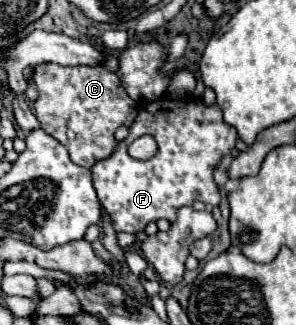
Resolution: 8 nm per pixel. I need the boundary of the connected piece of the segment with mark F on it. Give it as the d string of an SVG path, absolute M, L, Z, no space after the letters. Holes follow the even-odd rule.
M160 98L152 104L146 104L138 112L136 120L132 122L128 138L118 142L114 152L108 158L98 160L92 166L92 180L94 180L98 200L104 208L104 212L110 216L114 230L134 234L134 232L144 232L146 224L156 222L158 218L168 218L172 222L172 220L176 220L178 208L192 206L194 200L202 200L208 206L216 206L220 202L220 192L212 180L212 172L214 172L216 164L222 160L222 156L230 154L236 140L238 140L236 130L228 128L228 124L224 124L222 112L220 112L220 108L216 108L216 104L204 106L198 100L186 102L186 100L170 100L170 98ZM144 134L150 134L156 140L158 152L150 160L136 160L128 154L128 146Z

